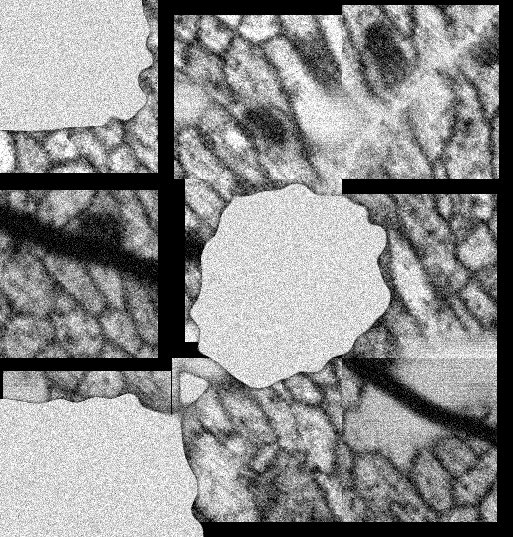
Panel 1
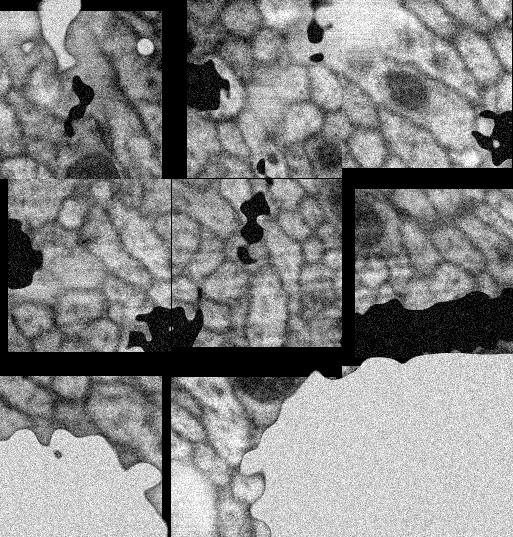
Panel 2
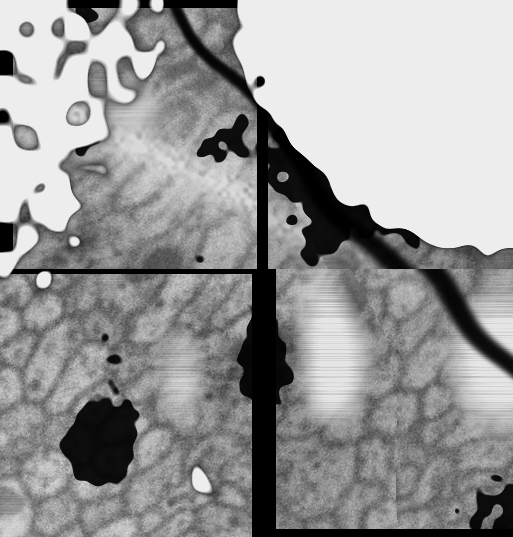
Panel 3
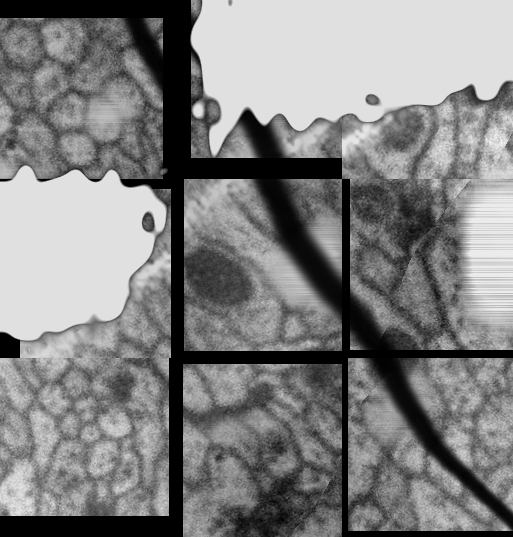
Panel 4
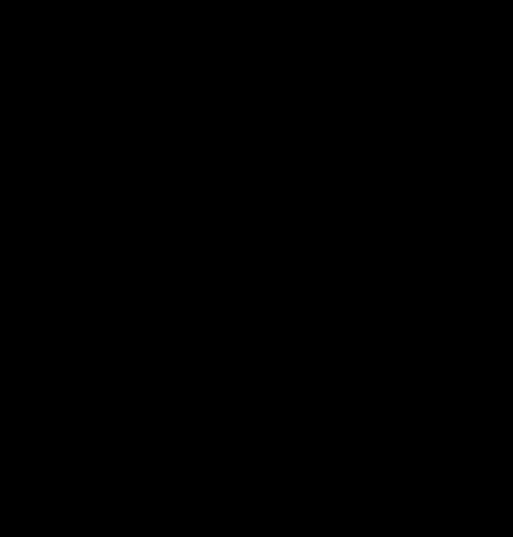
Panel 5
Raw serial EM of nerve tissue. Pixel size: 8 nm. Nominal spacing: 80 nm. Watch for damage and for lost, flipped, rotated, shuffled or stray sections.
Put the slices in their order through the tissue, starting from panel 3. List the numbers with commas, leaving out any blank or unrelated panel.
3, 4, 2, 1

